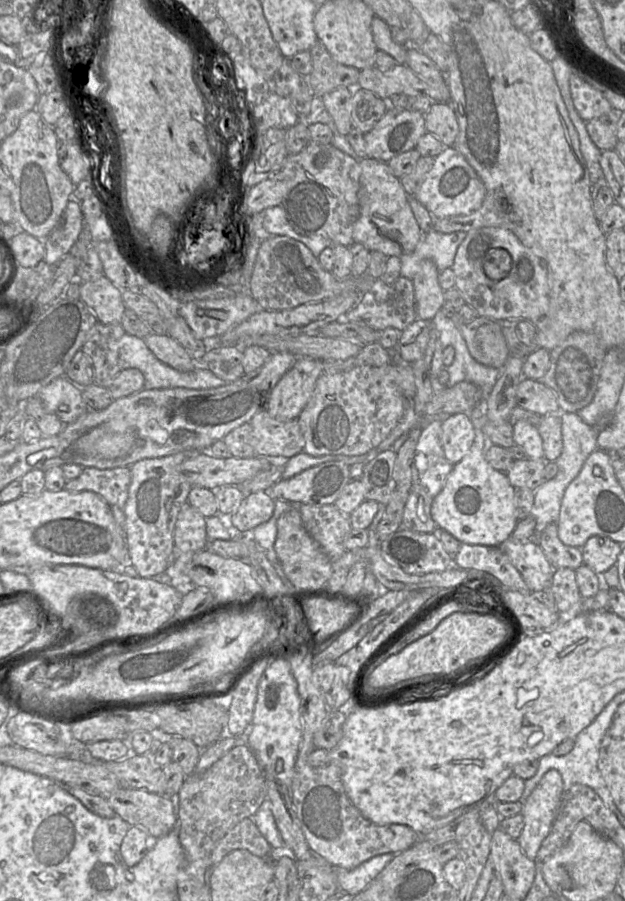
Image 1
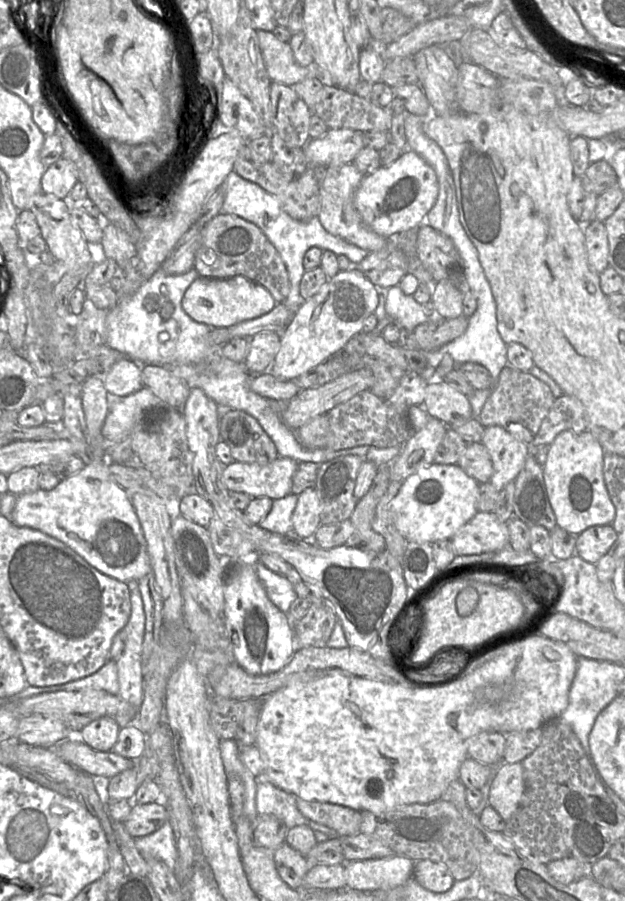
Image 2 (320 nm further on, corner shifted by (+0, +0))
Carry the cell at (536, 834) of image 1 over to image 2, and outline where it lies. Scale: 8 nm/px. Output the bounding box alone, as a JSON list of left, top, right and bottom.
[488,762,525,821]

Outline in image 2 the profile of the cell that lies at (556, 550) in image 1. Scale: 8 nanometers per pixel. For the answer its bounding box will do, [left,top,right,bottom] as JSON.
[514,454,557,531]

